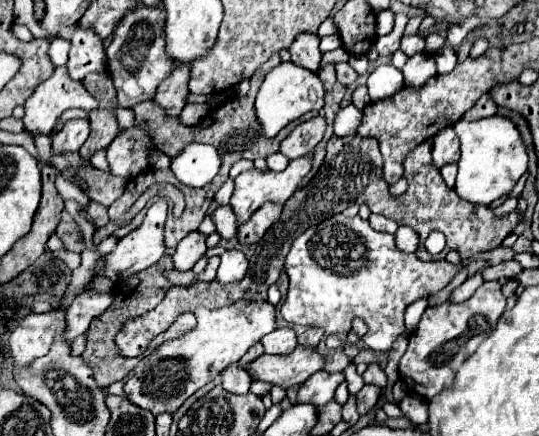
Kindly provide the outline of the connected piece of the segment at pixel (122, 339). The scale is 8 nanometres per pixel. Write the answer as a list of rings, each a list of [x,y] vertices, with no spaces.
[[[333,136],[327,144],[327,156],[315,178],[305,186],[299,188],[293,194],[293,210],[285,210],[279,222],[275,222],[265,236],[257,242],[255,256],[249,262],[247,276],[241,282],[235,284],[219,284],[219,282],[197,282],[193,286],[173,286],[163,302],[155,306],[153,310],[131,318],[131,322],[125,322],[125,326],[119,330],[119,334],[113,338],[115,346],[121,356],[125,358],[135,358],[141,356],[153,336],[165,332],[179,314],[189,312],[195,308],[195,302],[203,304],[205,308],[221,308],[229,306],[241,298],[249,300],[267,300],[267,288],[277,282],[283,266],[285,266],[285,254],[289,252],[289,246],[297,238],[297,234],[303,234],[305,228],[337,214],[343,212],[349,204],[367,204],[371,212],[383,214],[397,224],[407,224],[419,234],[419,254],[417,258],[421,260],[433,260],[433,256],[425,250],[425,238],[433,230],[441,230],[447,238],[447,246],[441,254],[435,258],[445,258],[449,250],[459,250],[461,260],[469,260],[477,252],[483,250],[493,250],[499,248],[503,238],[515,230],[515,226],[521,222],[521,212],[515,208],[507,216],[495,216],[493,208],[465,202],[463,198],[457,196],[457,192],[449,186],[445,186],[445,180],[441,178],[441,172],[433,166],[433,156],[431,156],[431,144],[433,140],[421,142],[411,154],[404,160],[404,177],[407,180],[407,190],[401,196],[391,196],[387,182],[381,176],[381,152],[379,152],[379,142],[375,138],[361,138],[361,136]]]

